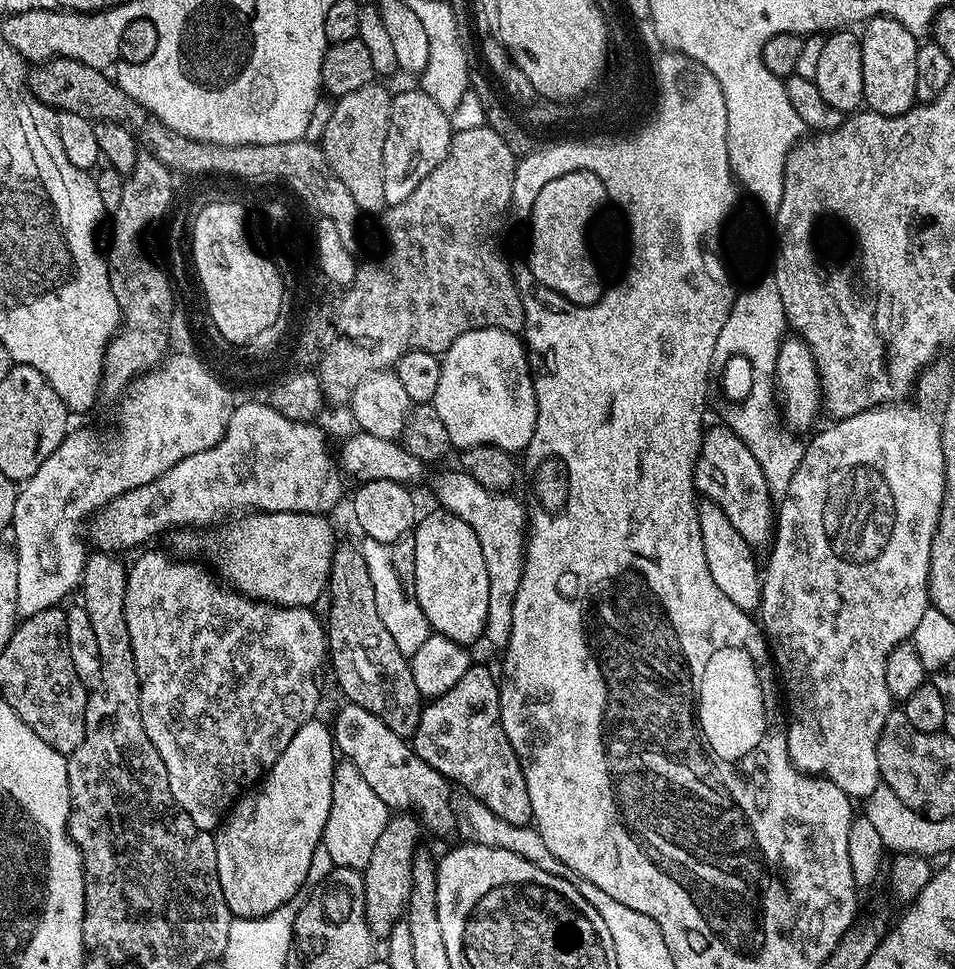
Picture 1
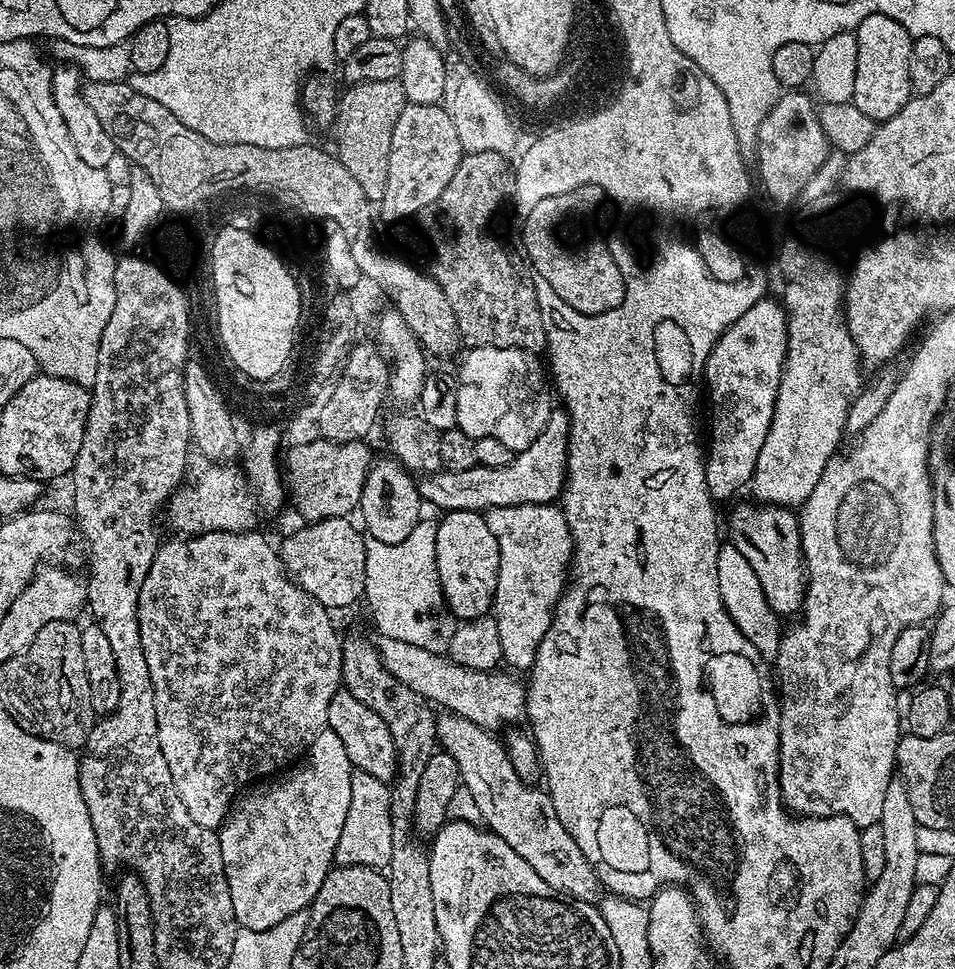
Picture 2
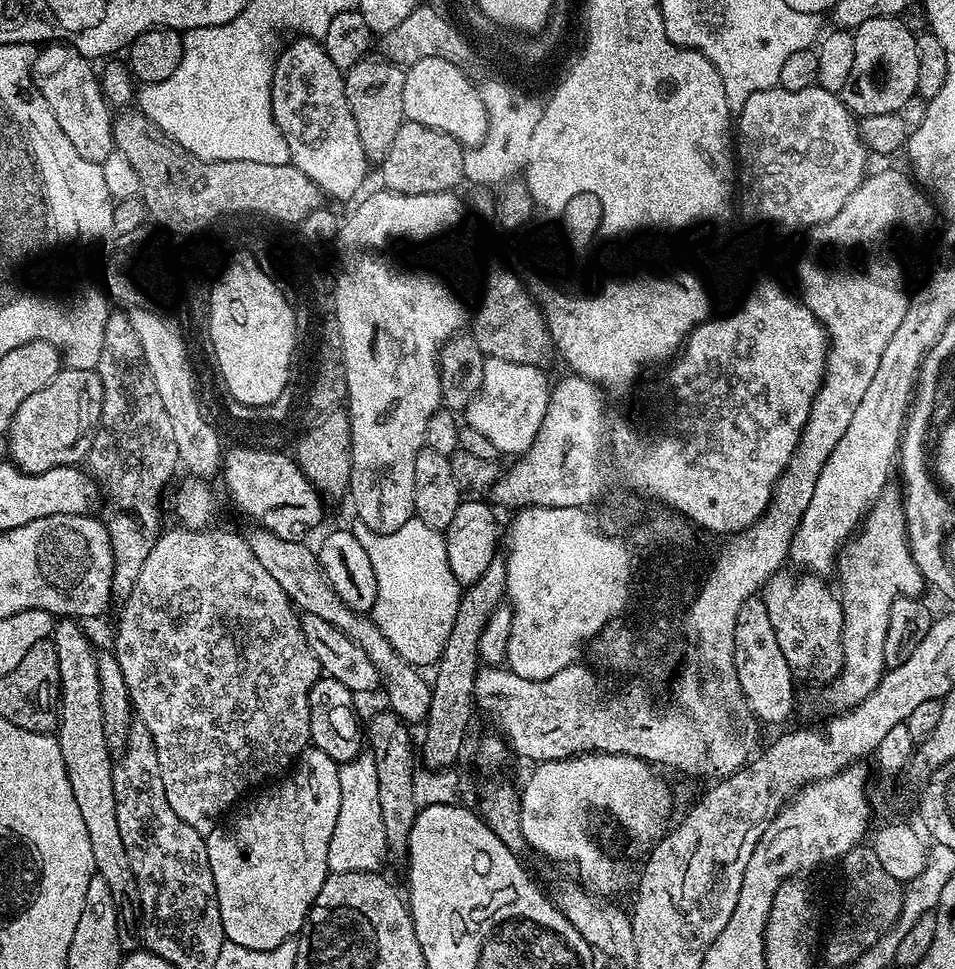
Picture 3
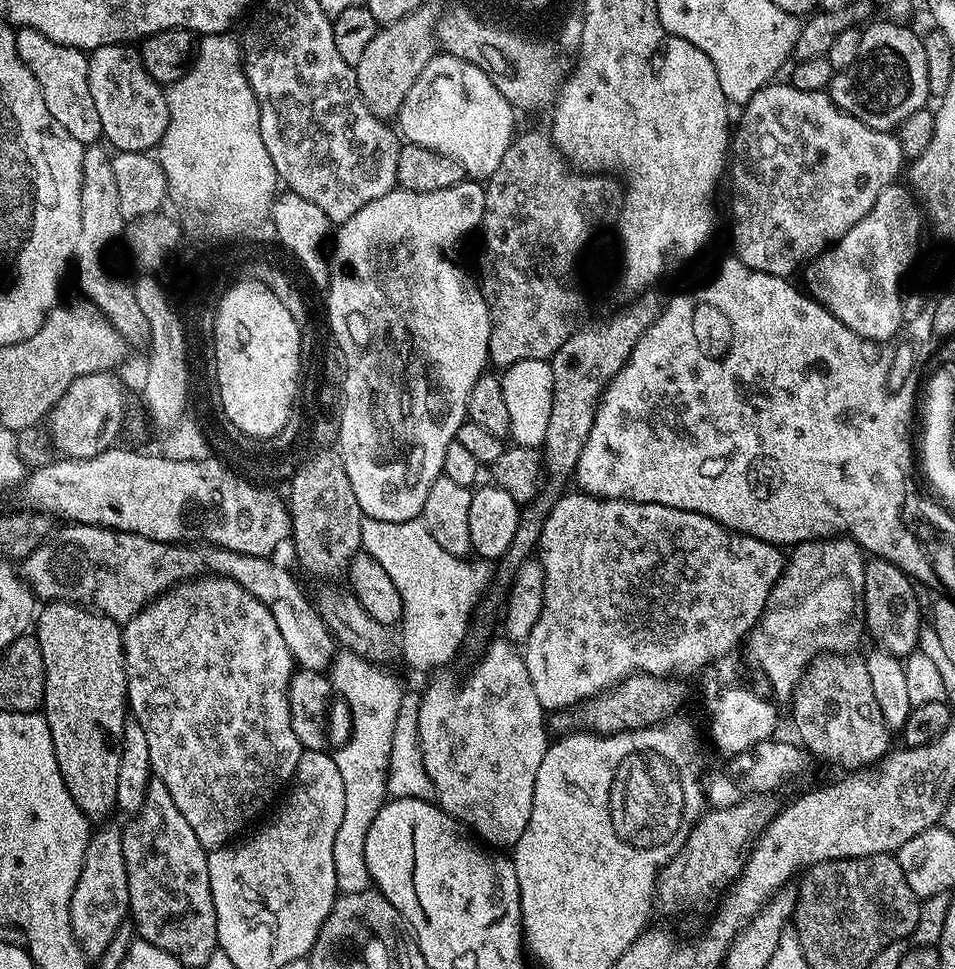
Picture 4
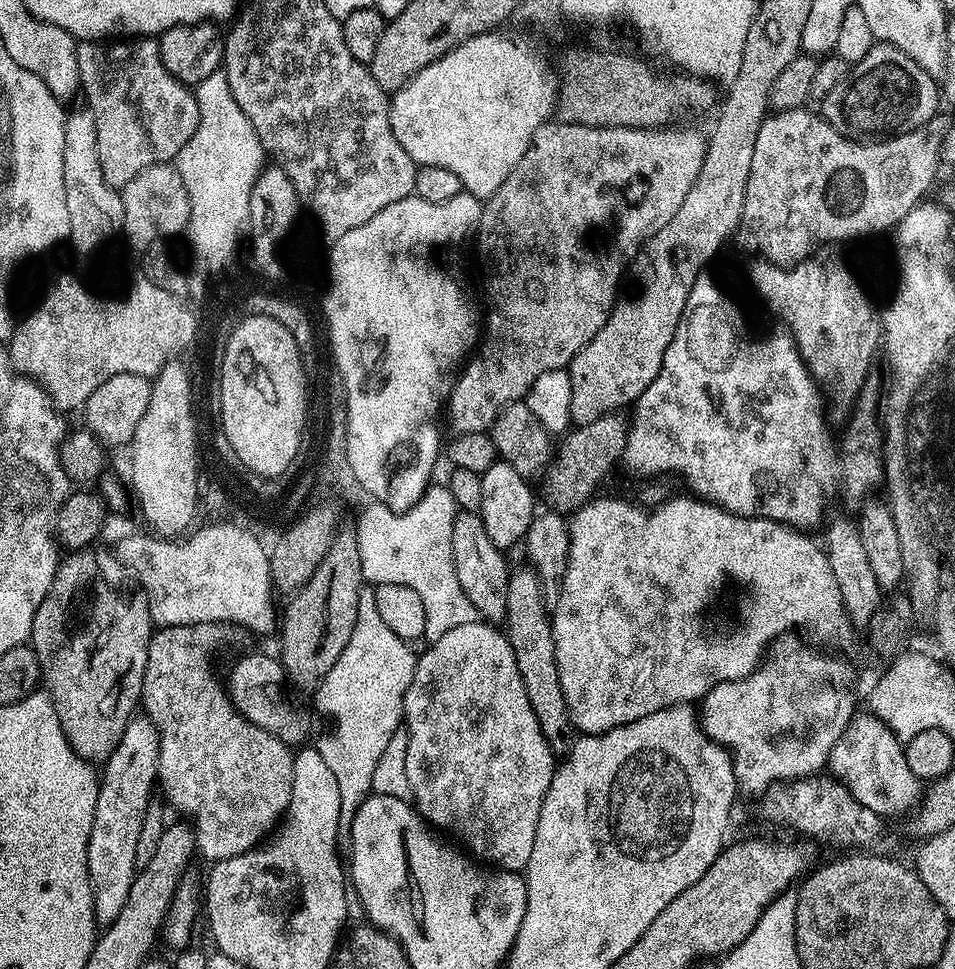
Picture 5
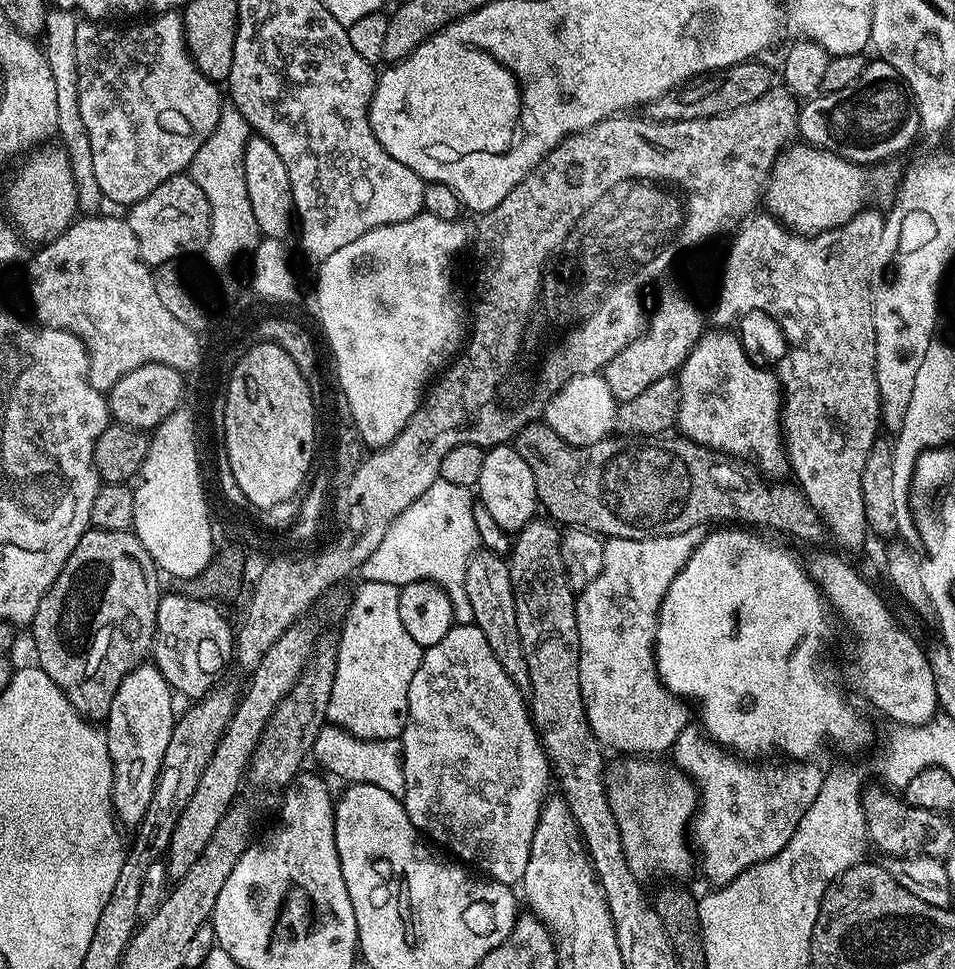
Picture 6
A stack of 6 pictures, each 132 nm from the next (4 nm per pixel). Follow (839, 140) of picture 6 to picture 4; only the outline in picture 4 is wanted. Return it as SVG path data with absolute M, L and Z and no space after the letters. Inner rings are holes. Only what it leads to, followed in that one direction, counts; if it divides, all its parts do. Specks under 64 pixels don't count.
M880 18L877 24L869 23L860 34L858 58L849 68L839 69L832 77L830 95L832 101L846 114L858 118L875 132L892 132L899 129L915 111L920 111L929 103L926 82L926 50L921 33L911 32L904 22L893 22Z

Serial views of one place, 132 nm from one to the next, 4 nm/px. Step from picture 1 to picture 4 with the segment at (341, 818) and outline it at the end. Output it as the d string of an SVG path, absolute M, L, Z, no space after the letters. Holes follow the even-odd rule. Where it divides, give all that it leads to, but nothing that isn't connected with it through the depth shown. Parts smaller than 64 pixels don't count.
M340 650L330 665L332 691L344 696L352 715L352 733L348 741L334 752L336 765L342 773L346 790L346 810L334 838L334 878L341 893L356 894L372 884L372 875L366 866L366 833L378 810L389 799L387 788L388 759L393 745L394 724L398 706L405 689L400 680L383 663L376 663L354 652Z

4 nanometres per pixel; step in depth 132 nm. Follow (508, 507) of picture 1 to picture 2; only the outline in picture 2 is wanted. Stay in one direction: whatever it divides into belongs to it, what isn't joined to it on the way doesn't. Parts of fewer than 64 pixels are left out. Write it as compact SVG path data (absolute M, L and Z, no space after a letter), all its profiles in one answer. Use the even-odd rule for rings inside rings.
M520 504L510 508L489 508L486 519L498 542L500 565L494 597L503 663L512 668L531 669L540 643L554 628L556 603L568 580L568 564L574 560L572 532L563 511L552 504Z

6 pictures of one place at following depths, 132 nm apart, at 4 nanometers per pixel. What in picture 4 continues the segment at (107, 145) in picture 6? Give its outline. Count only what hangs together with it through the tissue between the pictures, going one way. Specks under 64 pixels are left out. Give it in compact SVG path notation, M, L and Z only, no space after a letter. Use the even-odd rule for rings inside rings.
M125 42L91 49L88 56L88 74L90 92L94 98L95 109L98 110L99 117L102 120L103 139L116 144L114 148L117 153L151 153L154 148L154 142L159 141L162 135L161 125L166 125L170 122L170 110L167 91L158 82L154 82L154 78L150 78L150 74L146 72L146 66L140 57L139 47Z

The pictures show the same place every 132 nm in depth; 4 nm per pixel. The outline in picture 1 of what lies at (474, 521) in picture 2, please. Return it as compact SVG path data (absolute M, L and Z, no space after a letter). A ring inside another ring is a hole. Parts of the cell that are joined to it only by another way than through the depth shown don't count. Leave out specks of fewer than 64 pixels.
M435 511L428 512L425 516L423 513L419 517L411 537L414 542L416 597L433 633L440 633L466 646L470 644L470 640L479 641L483 637L490 606L490 574L486 574L486 558L482 558L482 542L478 542L478 534L474 534L474 530L470 530L470 526L453 512Z

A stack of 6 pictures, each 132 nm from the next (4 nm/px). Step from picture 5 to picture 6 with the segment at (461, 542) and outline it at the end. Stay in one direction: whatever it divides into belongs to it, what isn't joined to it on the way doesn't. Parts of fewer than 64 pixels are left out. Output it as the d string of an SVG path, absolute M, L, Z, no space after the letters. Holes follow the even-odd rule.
M477 550L473 554L466 566L466 598L470 598L470 606L474 609L472 623L479 626L482 634L486 634L486 642L490 642L490 650L494 650L494 658L498 658L502 670L510 674L510 678L520 689L527 689L526 658L522 654L522 642L518 638L508 561L503 555L485 550Z

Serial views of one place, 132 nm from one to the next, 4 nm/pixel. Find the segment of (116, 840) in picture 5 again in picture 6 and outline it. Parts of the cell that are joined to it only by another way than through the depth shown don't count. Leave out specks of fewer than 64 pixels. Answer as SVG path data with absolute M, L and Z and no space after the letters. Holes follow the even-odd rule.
M155 663L138 665L118 686L106 721L106 735L112 763L112 811L125 829L135 829L150 806L156 779L162 766L162 754L178 719L172 709L174 693Z

